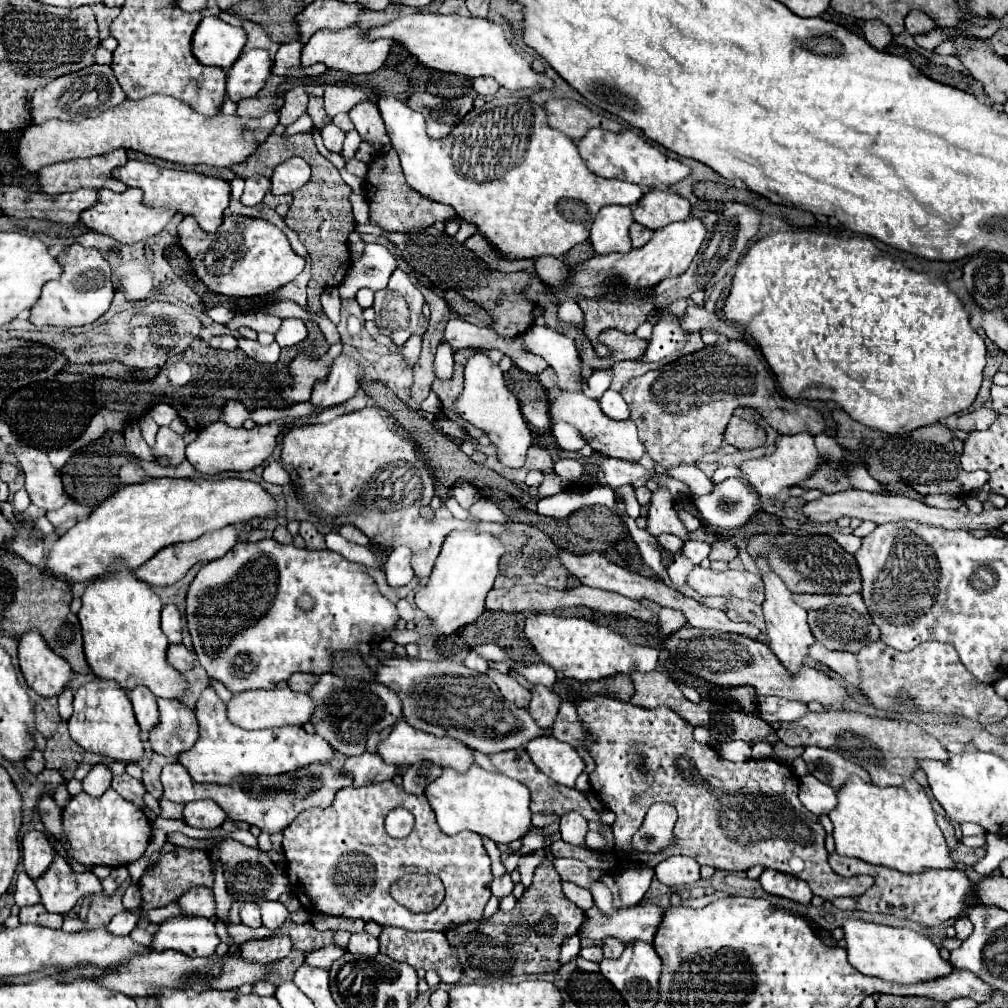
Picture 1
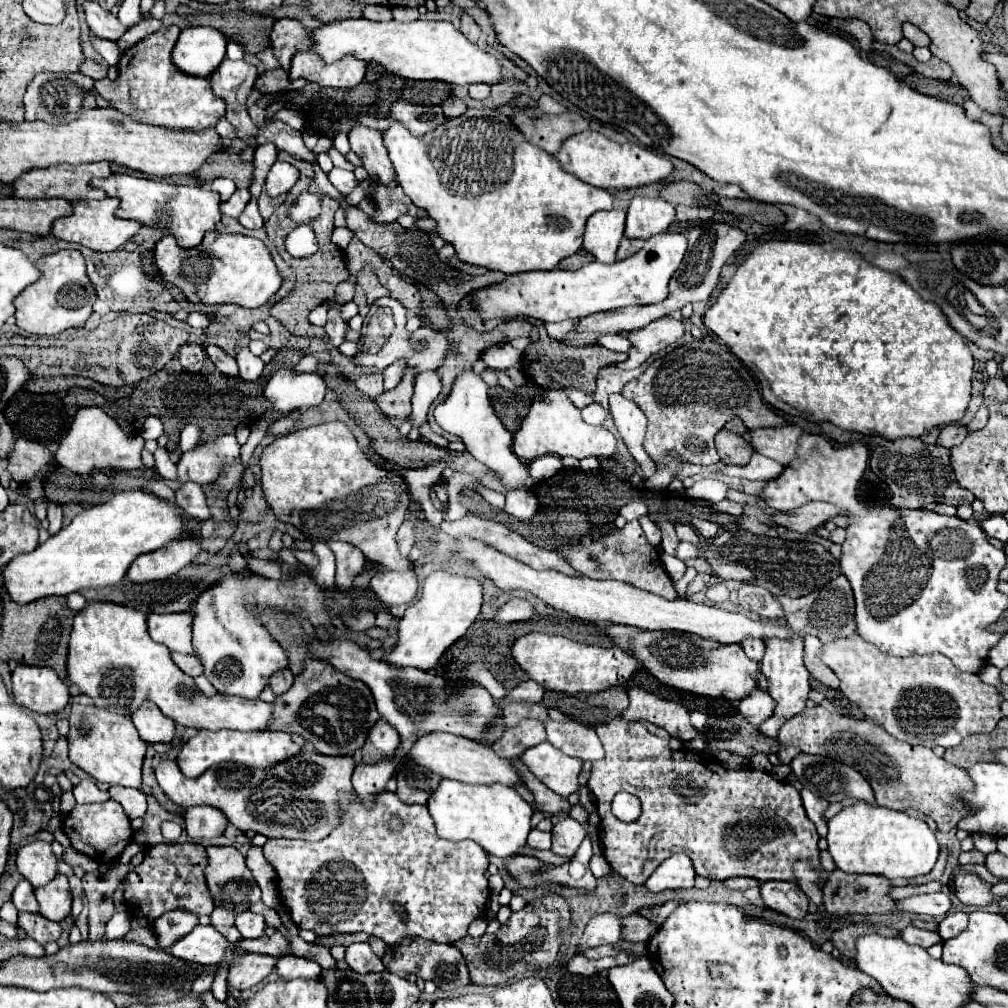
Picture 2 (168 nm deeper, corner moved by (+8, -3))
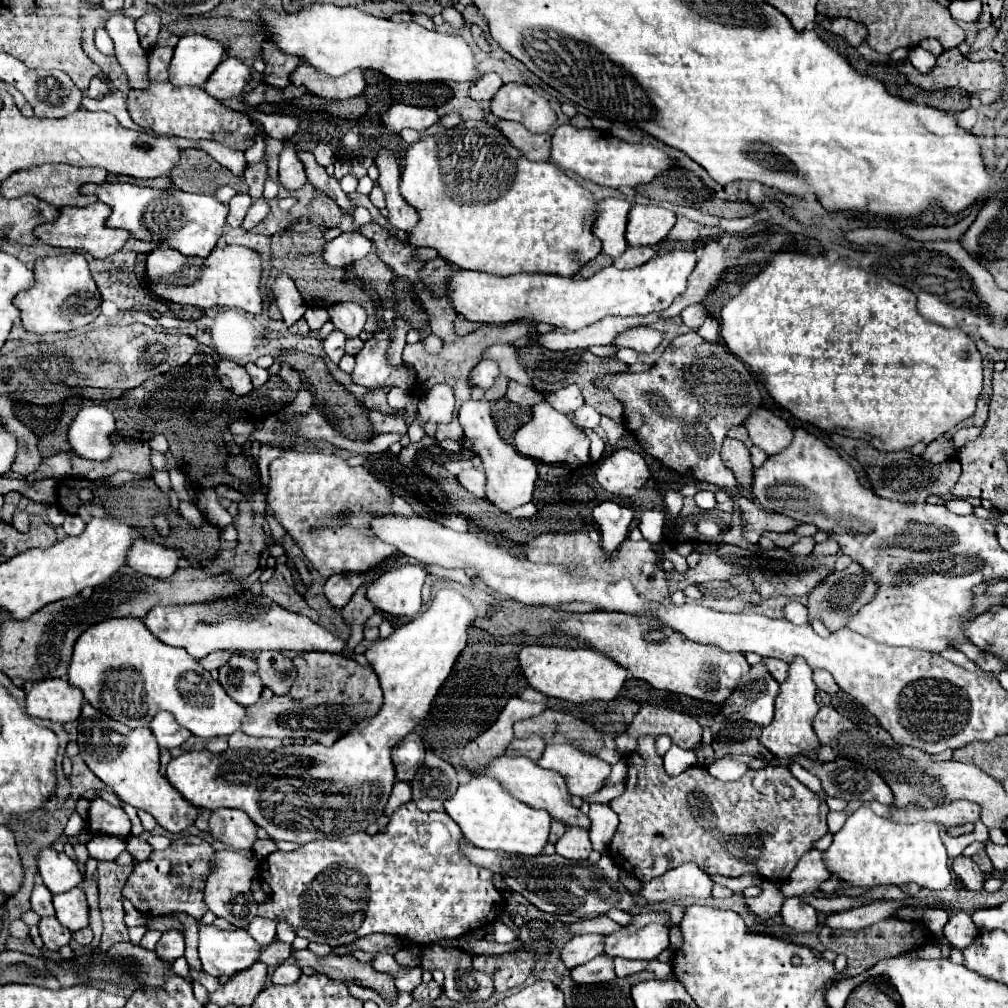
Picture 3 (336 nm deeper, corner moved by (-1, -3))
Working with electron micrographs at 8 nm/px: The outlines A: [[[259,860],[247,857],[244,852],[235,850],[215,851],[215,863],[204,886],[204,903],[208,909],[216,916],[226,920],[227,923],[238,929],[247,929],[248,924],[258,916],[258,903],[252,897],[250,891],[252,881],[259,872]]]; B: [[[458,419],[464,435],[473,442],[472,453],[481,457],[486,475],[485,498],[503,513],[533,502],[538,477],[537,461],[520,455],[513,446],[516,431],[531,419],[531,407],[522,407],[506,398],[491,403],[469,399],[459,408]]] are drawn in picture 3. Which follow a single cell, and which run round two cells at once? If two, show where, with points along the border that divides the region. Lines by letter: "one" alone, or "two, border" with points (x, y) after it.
A: one
B: two, border (490, 403), (490, 414), (497, 433), (505, 442), (512, 444)

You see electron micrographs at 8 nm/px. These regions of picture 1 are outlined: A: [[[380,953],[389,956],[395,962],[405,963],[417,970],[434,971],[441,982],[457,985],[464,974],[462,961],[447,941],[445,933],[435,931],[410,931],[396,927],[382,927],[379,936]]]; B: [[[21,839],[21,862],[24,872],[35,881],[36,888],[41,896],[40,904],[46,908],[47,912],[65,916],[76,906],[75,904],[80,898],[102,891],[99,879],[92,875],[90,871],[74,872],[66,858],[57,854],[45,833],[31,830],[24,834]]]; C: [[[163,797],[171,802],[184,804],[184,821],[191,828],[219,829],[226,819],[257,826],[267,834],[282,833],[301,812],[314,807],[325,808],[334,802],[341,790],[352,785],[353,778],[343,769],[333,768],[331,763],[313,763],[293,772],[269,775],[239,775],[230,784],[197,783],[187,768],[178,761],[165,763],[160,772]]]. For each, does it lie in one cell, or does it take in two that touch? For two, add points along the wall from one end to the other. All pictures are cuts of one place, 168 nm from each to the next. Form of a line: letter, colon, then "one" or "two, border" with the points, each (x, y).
A: one
B: two, border (57, 854), (44, 874), (35, 881)
C: two, border (184, 804), (195, 799), (207, 798), (214, 801), (228, 818)

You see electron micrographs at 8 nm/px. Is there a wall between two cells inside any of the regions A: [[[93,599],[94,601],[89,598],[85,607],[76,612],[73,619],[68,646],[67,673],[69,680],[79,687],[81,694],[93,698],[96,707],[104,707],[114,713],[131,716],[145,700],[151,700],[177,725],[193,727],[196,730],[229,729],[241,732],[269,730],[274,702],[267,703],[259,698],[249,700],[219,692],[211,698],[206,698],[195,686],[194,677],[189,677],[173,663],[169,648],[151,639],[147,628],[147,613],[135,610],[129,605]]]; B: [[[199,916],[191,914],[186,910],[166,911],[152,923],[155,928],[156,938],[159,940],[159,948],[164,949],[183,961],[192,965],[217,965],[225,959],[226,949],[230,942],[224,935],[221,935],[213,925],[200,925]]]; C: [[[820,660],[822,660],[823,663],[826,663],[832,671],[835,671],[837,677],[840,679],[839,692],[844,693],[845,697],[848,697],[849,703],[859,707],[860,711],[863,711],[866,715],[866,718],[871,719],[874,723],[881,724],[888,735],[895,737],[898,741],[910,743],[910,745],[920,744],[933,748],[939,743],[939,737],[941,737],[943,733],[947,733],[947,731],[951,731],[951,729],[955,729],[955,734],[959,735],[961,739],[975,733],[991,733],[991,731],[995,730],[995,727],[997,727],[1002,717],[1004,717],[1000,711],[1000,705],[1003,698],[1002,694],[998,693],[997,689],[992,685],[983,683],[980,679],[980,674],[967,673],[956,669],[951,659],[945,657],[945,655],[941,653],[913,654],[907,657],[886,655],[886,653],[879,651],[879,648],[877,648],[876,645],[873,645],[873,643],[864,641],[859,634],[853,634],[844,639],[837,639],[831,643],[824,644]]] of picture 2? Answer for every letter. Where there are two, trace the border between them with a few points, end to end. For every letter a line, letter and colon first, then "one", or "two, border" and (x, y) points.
A: one
B: two, border (198, 924), (181, 936), (164, 949)
C: one

